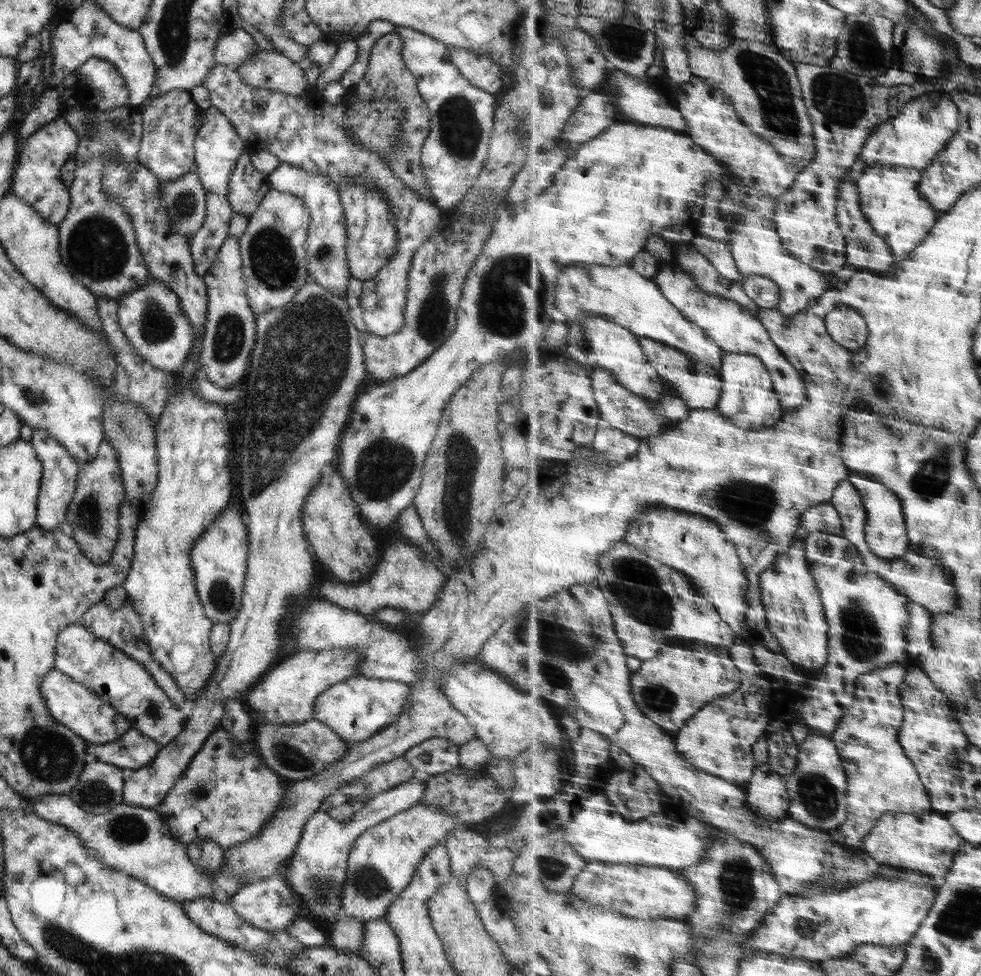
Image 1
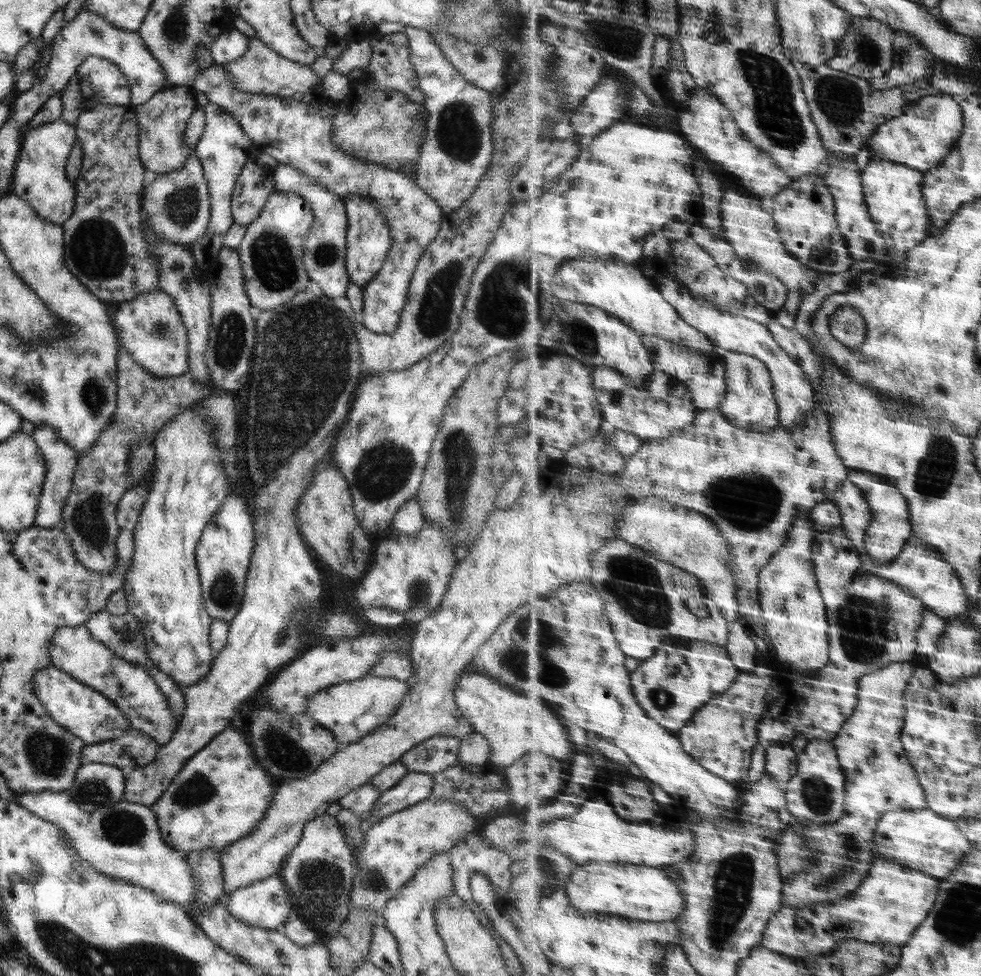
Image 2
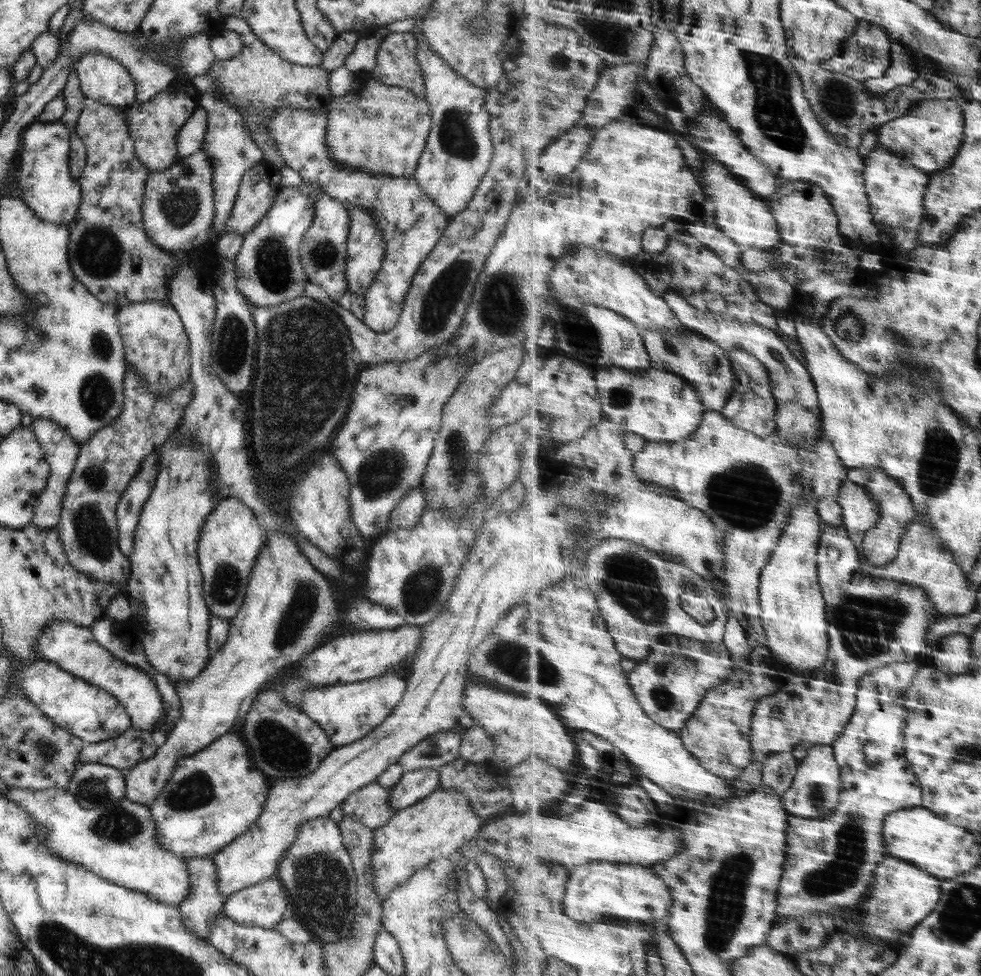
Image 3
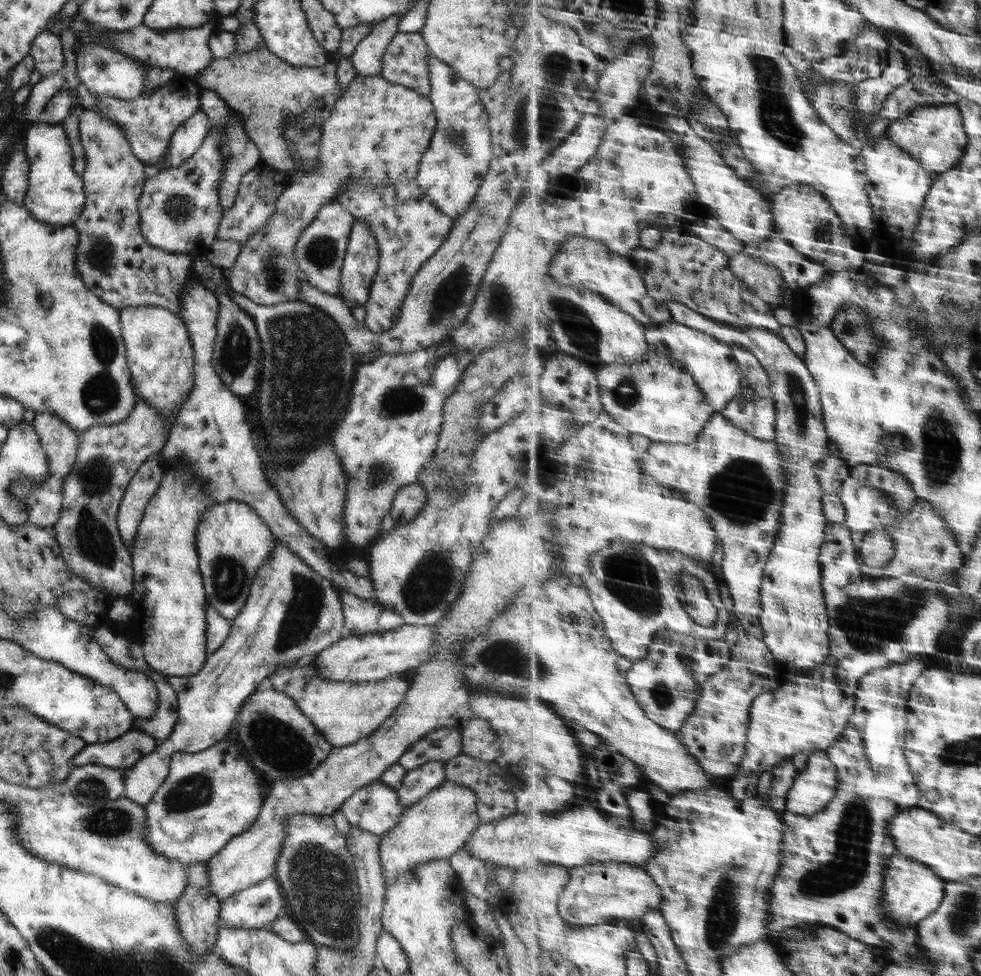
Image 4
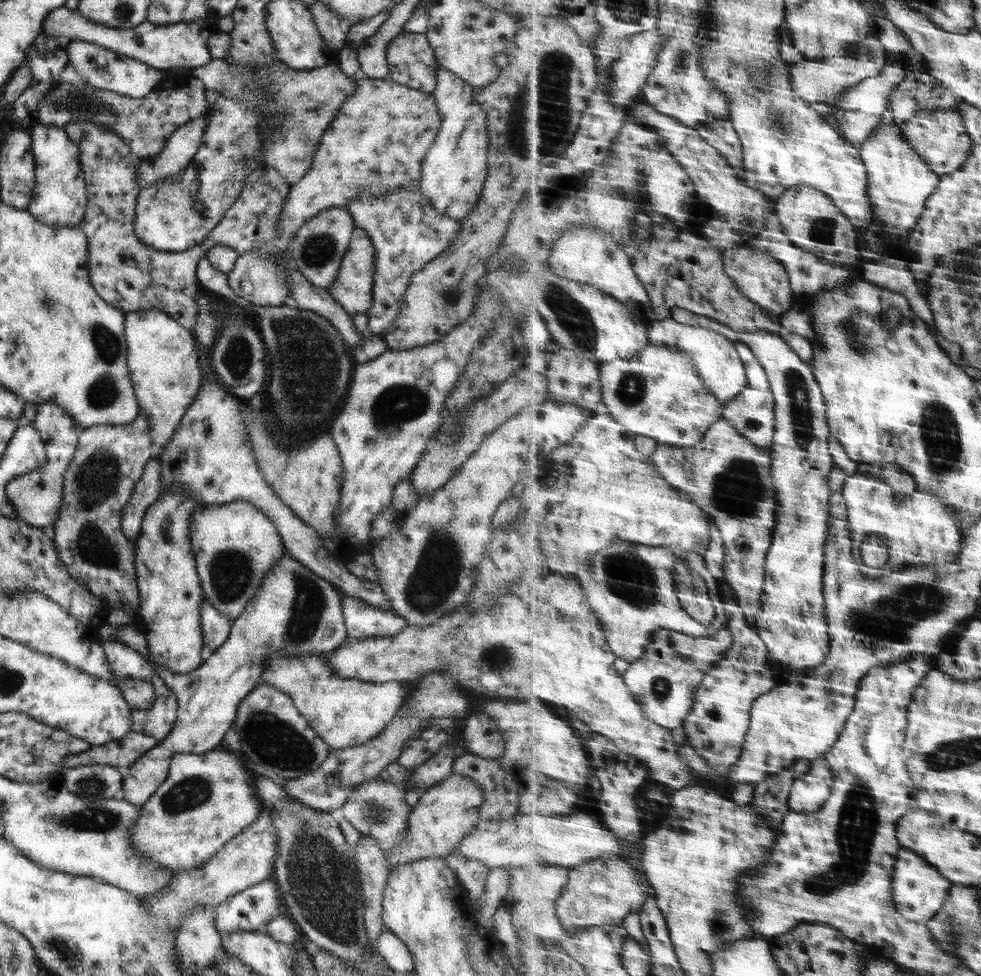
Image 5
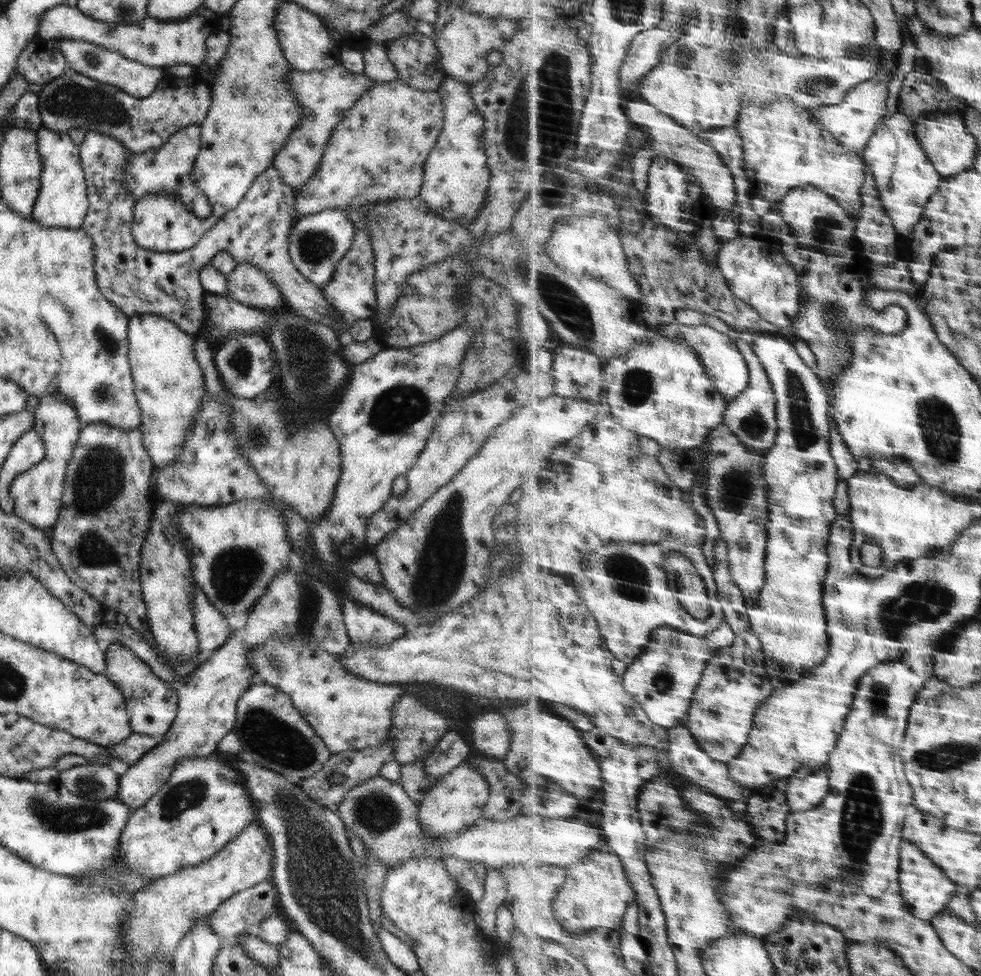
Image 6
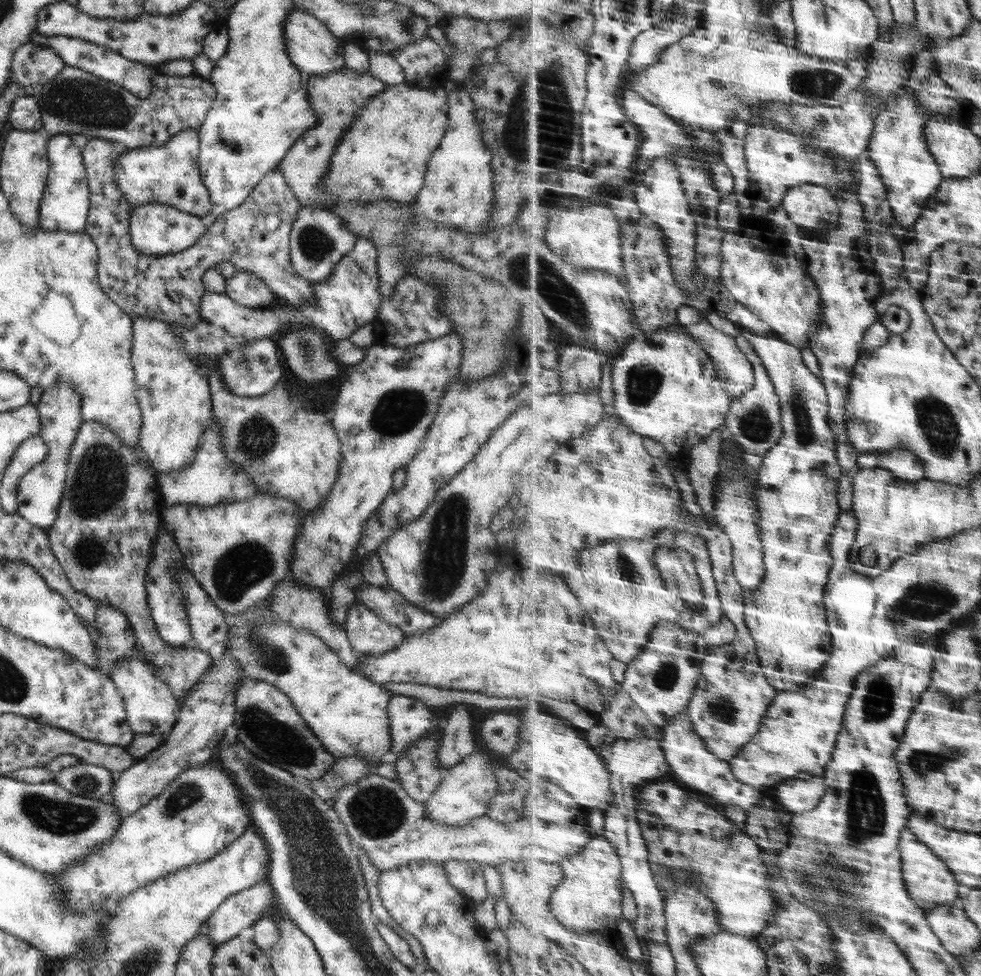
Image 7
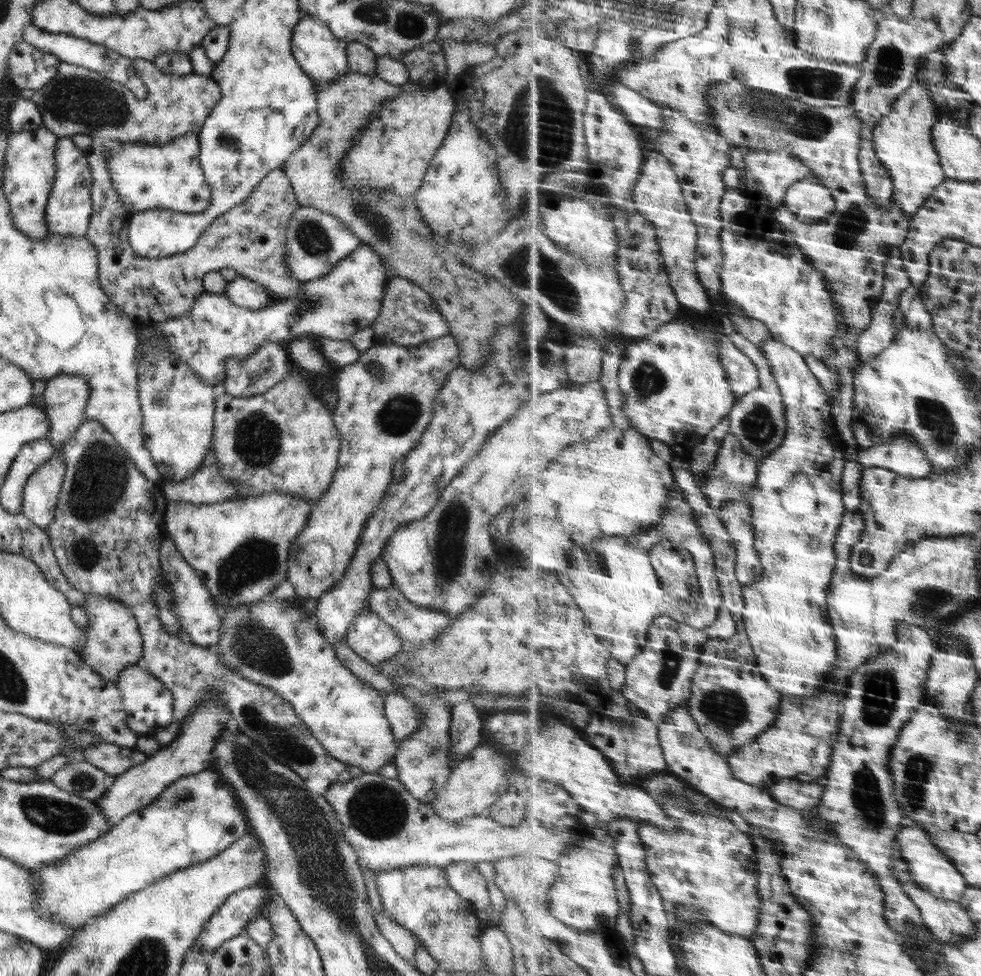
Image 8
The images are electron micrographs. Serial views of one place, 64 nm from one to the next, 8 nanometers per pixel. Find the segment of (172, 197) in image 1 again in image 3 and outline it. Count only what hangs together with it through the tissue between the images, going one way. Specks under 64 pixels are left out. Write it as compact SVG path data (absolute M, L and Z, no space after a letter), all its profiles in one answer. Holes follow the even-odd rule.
M202 148L175 166L148 171L140 211L142 227L149 242L169 253L207 247L206 240L214 215L211 179L212 168Z

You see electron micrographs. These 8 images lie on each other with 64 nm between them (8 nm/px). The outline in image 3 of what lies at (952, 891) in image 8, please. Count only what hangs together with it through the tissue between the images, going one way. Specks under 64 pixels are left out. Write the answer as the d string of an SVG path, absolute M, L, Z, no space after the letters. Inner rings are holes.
M887 857L876 868L876 879L872 882L868 890L868 899L864 902L863 912L861 912L861 923L865 925L874 936L883 938L890 942L896 942L900 938L909 938L919 924L935 911L935 907L941 898L942 879L933 876L912 863L901 860L897 857Z

